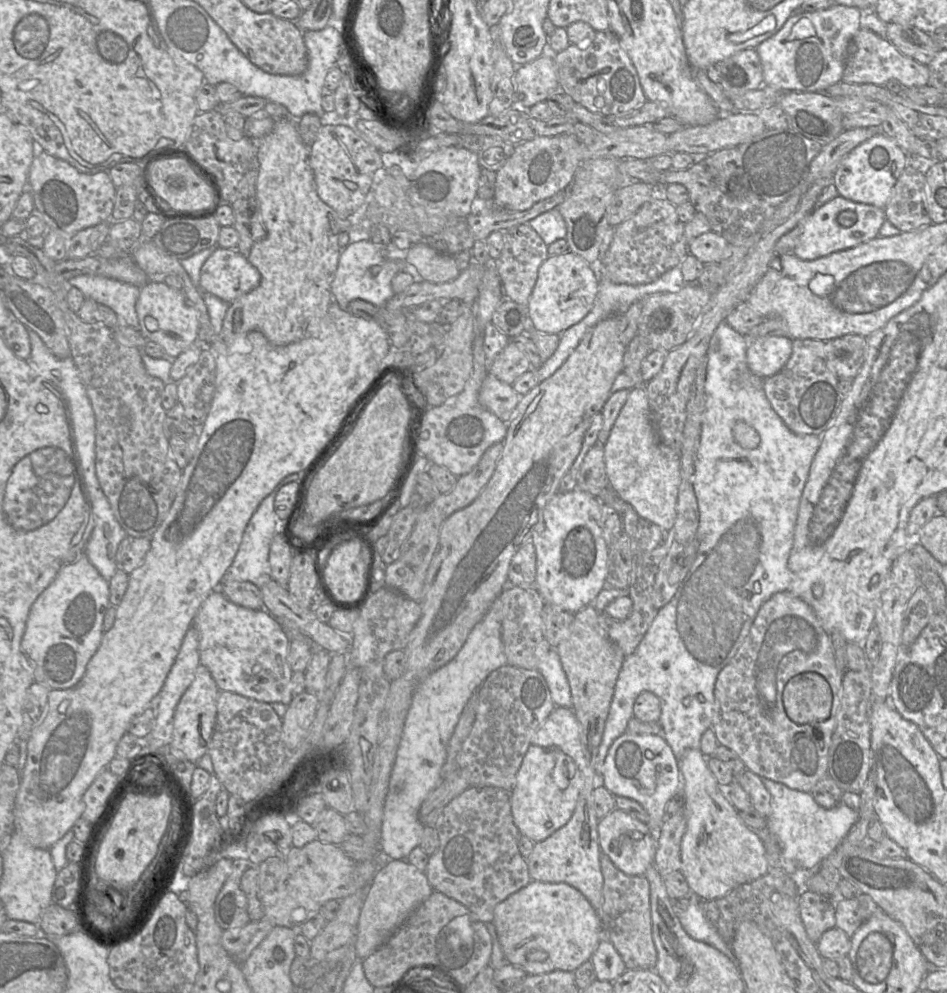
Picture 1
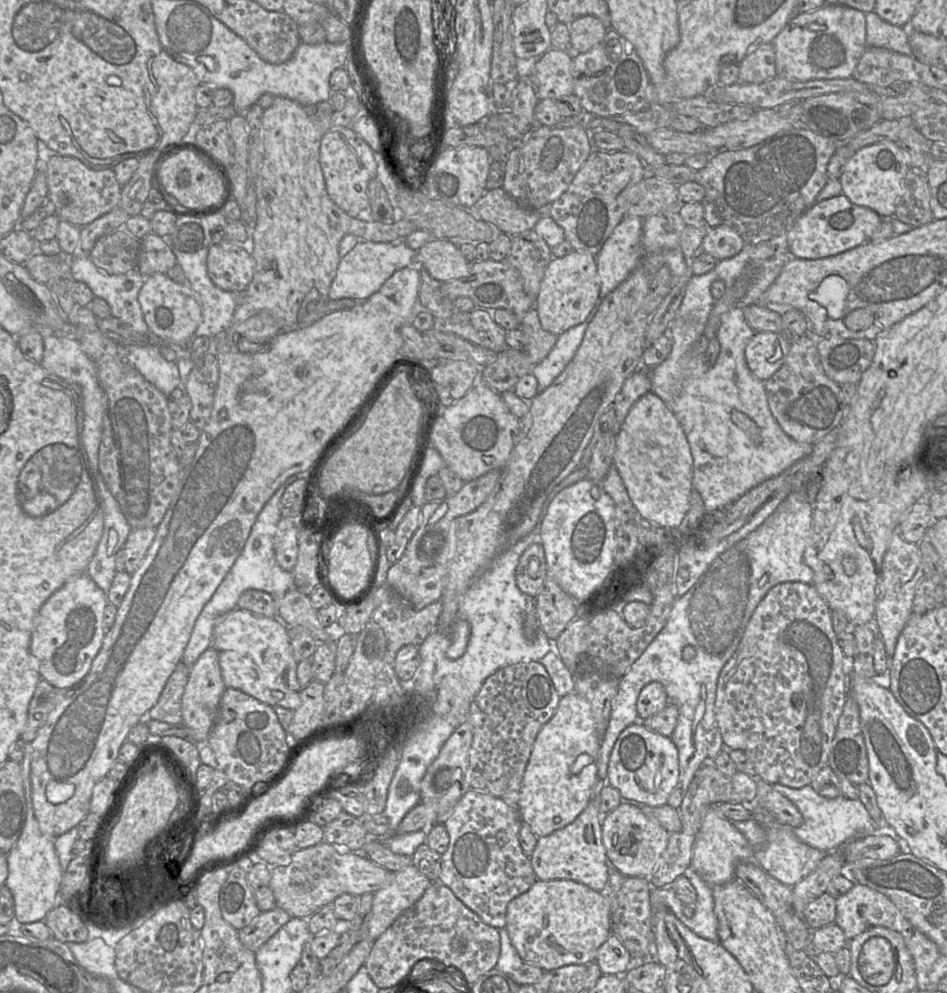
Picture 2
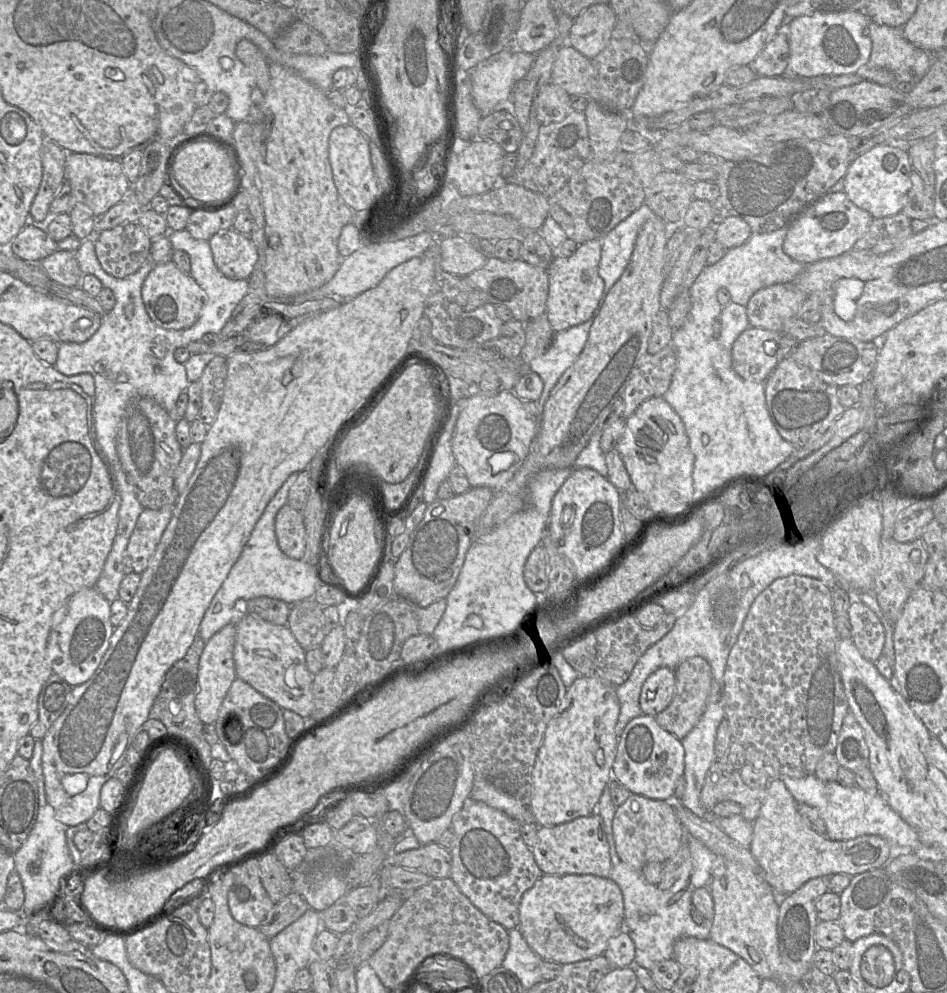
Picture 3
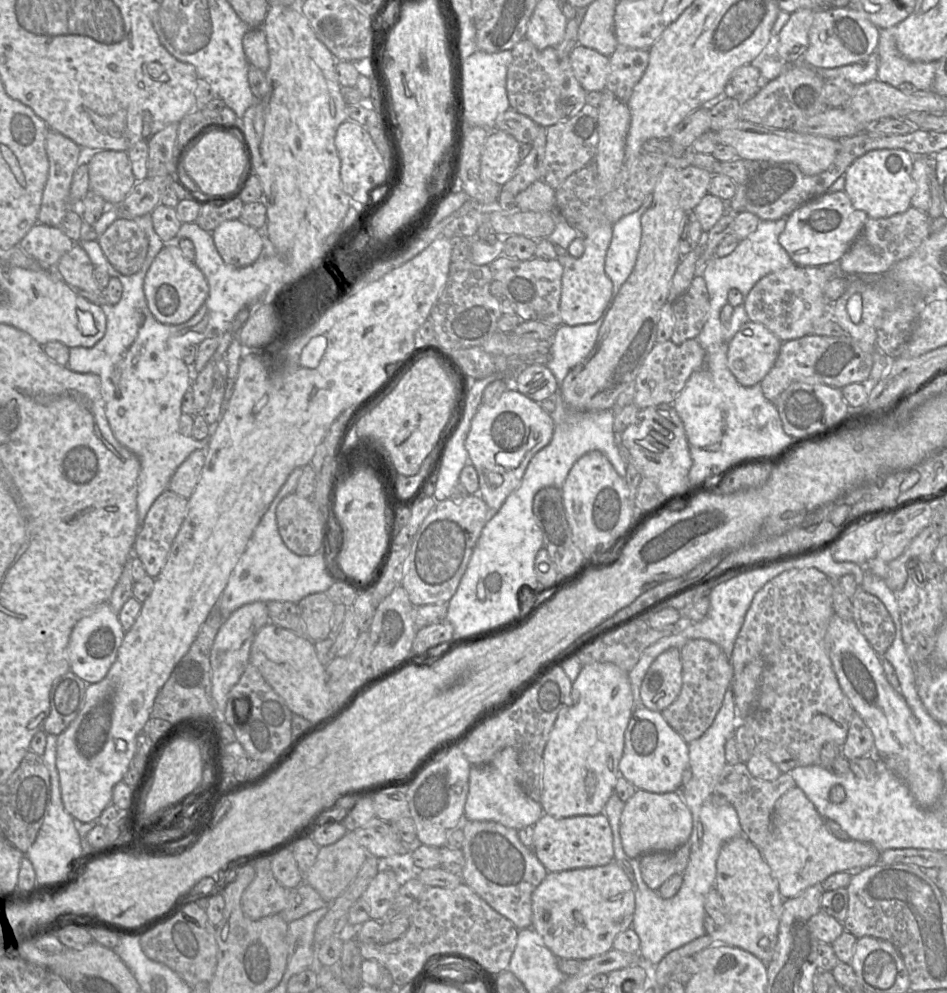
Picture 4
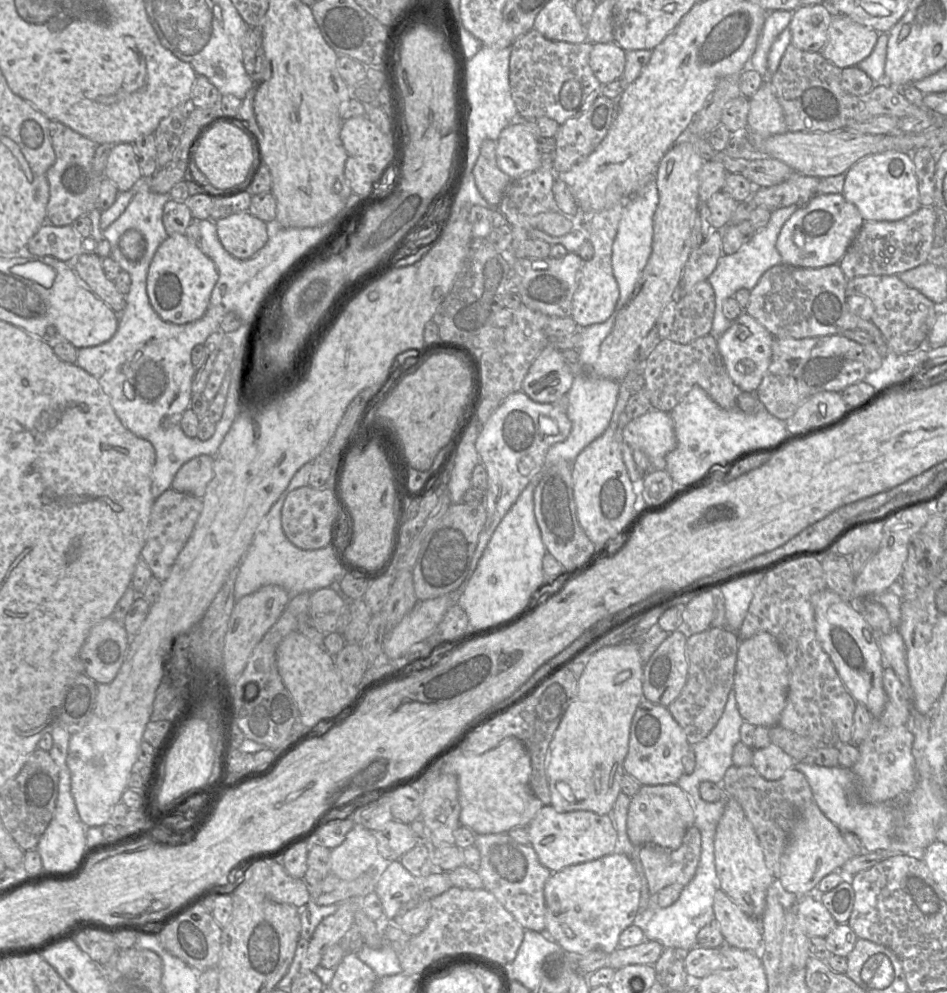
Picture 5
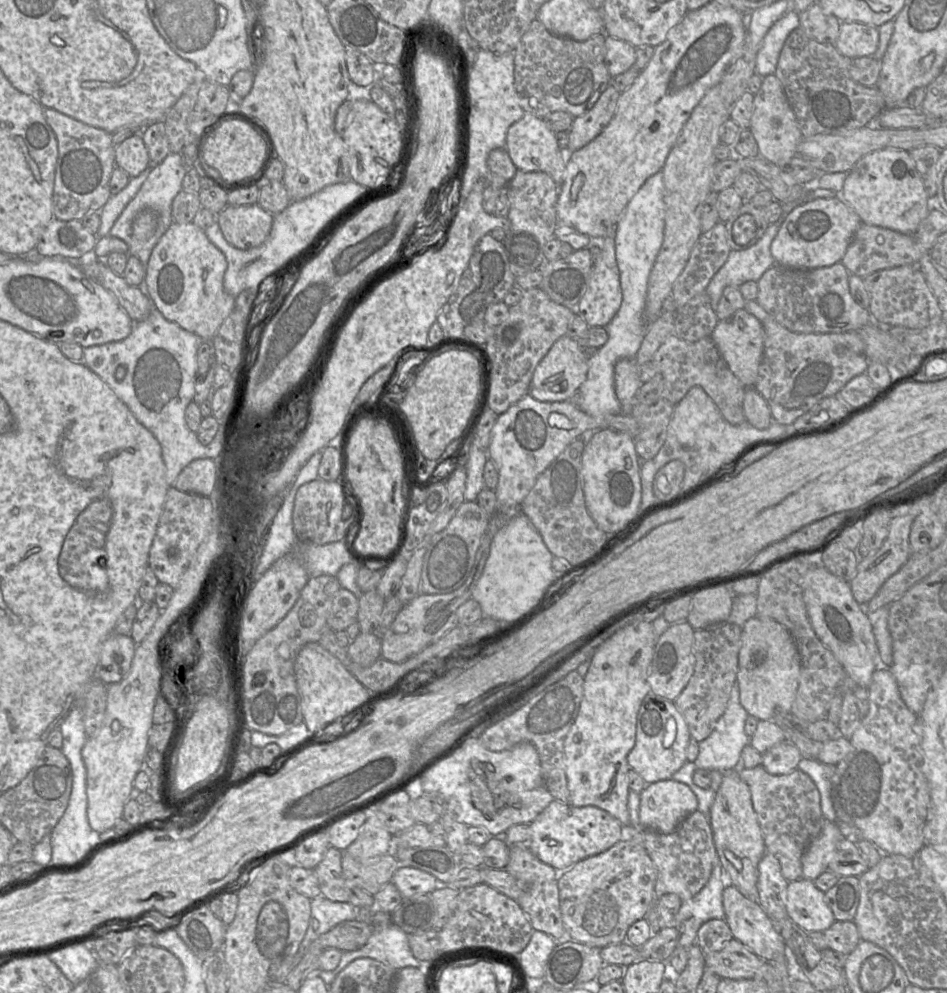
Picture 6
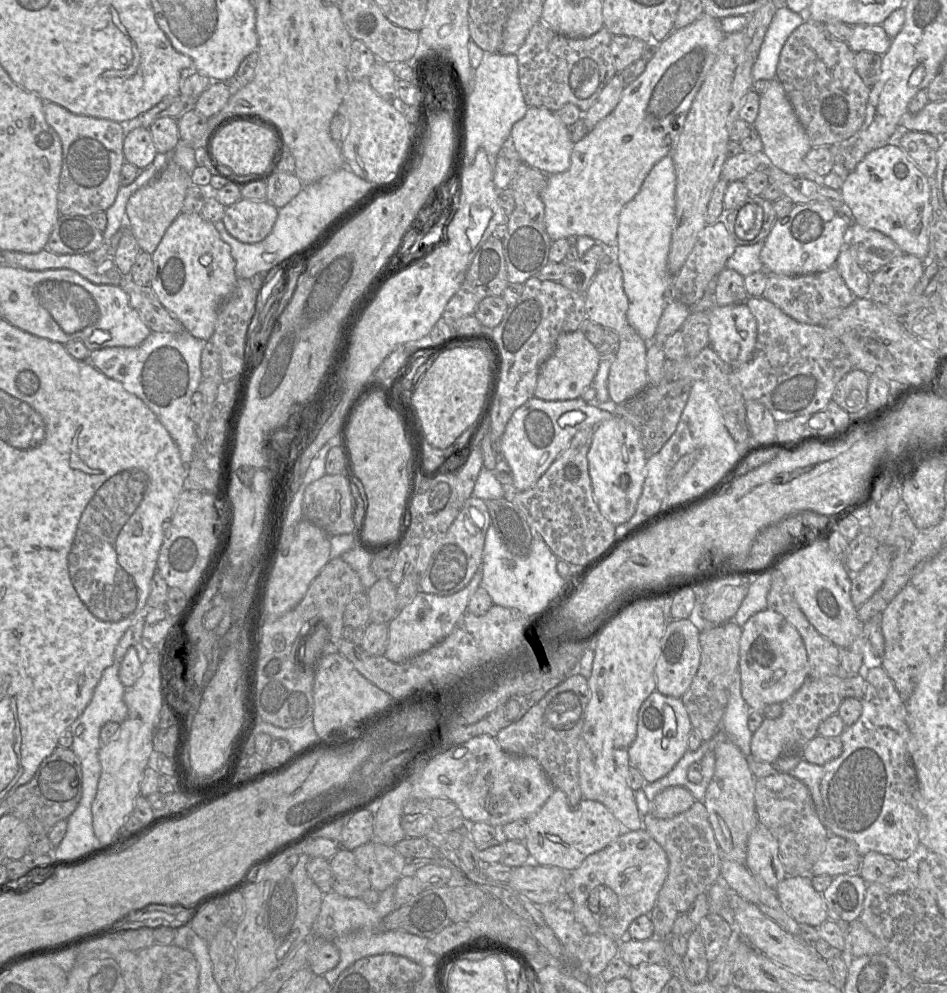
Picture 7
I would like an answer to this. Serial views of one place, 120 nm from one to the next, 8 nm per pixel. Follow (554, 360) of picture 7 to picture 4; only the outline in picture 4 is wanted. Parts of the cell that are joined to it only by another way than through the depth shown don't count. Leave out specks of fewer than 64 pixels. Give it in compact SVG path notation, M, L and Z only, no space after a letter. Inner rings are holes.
M529 365L512 382L506 382L507 389L517 390L534 402L548 399L558 389L557 381L545 365Z

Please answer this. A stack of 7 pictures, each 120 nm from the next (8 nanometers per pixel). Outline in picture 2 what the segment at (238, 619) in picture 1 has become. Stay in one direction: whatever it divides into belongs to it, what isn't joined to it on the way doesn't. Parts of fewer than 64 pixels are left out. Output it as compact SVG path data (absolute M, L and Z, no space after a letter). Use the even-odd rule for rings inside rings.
M239 608L222 615L215 623L211 647L218 653L225 686L241 690L270 706L281 706L296 710L301 704L300 692L302 687L297 677L298 662L292 652L288 628L278 617L258 616Z

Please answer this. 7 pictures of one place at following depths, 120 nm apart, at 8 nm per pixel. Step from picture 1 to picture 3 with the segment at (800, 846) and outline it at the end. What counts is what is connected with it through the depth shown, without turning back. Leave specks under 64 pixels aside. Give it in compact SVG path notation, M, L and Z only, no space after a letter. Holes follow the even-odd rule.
M815 774L801 779L782 775L780 779L797 803L805 803L818 810L826 825L825 836L831 840L842 841L863 835L877 835L893 846L923 847L916 831L890 807L879 789L877 792L869 792L856 785L843 786L837 780L822 782Z

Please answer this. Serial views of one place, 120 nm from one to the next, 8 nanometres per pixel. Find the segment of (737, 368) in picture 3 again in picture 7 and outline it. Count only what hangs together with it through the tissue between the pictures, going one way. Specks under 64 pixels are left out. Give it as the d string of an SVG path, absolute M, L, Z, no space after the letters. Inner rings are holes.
M746 302L715 305L709 311L709 345L732 369L753 357L757 340L757 321Z

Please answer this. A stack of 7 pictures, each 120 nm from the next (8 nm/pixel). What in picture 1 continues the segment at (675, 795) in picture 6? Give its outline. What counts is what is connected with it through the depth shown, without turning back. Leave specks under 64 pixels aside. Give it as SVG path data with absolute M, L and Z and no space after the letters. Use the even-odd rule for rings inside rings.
M614 809L598 823L599 844L620 871L631 876L643 876L650 865L654 865L657 851L657 834L647 824L620 809Z

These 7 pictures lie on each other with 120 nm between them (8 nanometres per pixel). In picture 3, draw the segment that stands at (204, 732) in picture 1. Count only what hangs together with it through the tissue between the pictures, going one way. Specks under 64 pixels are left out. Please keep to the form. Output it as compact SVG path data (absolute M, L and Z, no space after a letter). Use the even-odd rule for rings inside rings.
M232 622L214 634L205 644L198 666L198 692L195 707L203 724L212 724L218 717L218 711L224 697L237 678L233 650L236 638L236 623Z

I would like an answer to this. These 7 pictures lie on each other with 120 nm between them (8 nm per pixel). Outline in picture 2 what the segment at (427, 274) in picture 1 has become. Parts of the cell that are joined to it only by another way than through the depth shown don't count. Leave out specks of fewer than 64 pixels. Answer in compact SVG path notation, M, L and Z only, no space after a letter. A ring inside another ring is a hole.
M435 239L421 247L415 255L429 275L445 282L469 276L471 263L460 251L459 245L445 239Z

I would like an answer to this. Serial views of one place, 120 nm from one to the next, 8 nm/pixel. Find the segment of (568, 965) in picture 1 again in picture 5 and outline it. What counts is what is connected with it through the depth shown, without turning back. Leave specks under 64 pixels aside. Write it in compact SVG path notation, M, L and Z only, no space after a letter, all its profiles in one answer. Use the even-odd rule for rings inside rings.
M618 852L553 872L544 886L547 936L575 957L596 949L612 953L619 947L620 934L640 920L641 888L642 880L631 859Z

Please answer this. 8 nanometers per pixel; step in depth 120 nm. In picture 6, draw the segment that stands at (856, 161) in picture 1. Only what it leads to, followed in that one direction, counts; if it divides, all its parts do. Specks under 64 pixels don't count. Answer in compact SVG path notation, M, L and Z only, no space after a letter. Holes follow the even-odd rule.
M885 148L861 157L847 173L840 196L856 212L862 223L888 228L903 234L914 233L928 214L928 195L909 152Z

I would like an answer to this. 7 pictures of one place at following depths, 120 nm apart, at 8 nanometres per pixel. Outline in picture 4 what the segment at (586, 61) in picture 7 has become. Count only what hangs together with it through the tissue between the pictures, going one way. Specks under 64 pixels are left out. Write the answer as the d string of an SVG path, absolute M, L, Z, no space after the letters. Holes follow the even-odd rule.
M524 38L511 52L506 88L512 110L531 118L539 126L549 127L577 115L586 105L587 92L574 76L569 58L559 58L555 47L538 49Z

